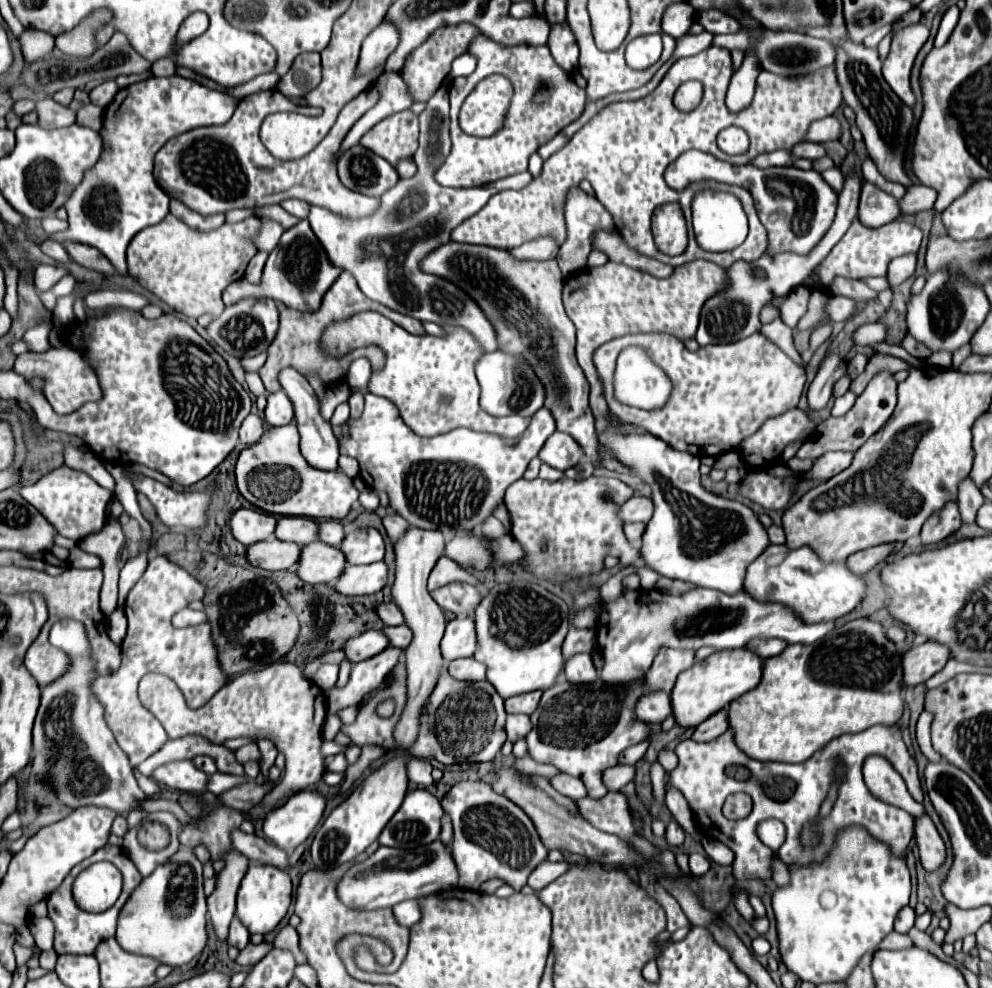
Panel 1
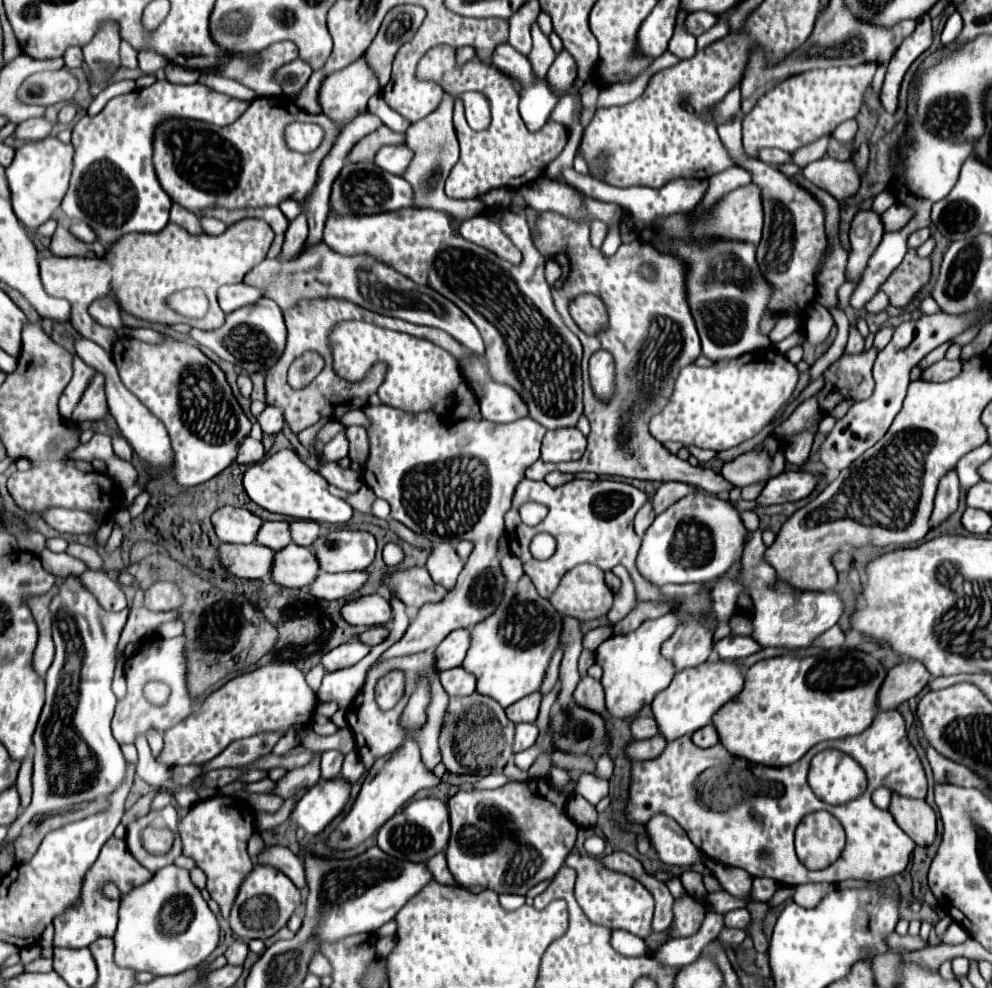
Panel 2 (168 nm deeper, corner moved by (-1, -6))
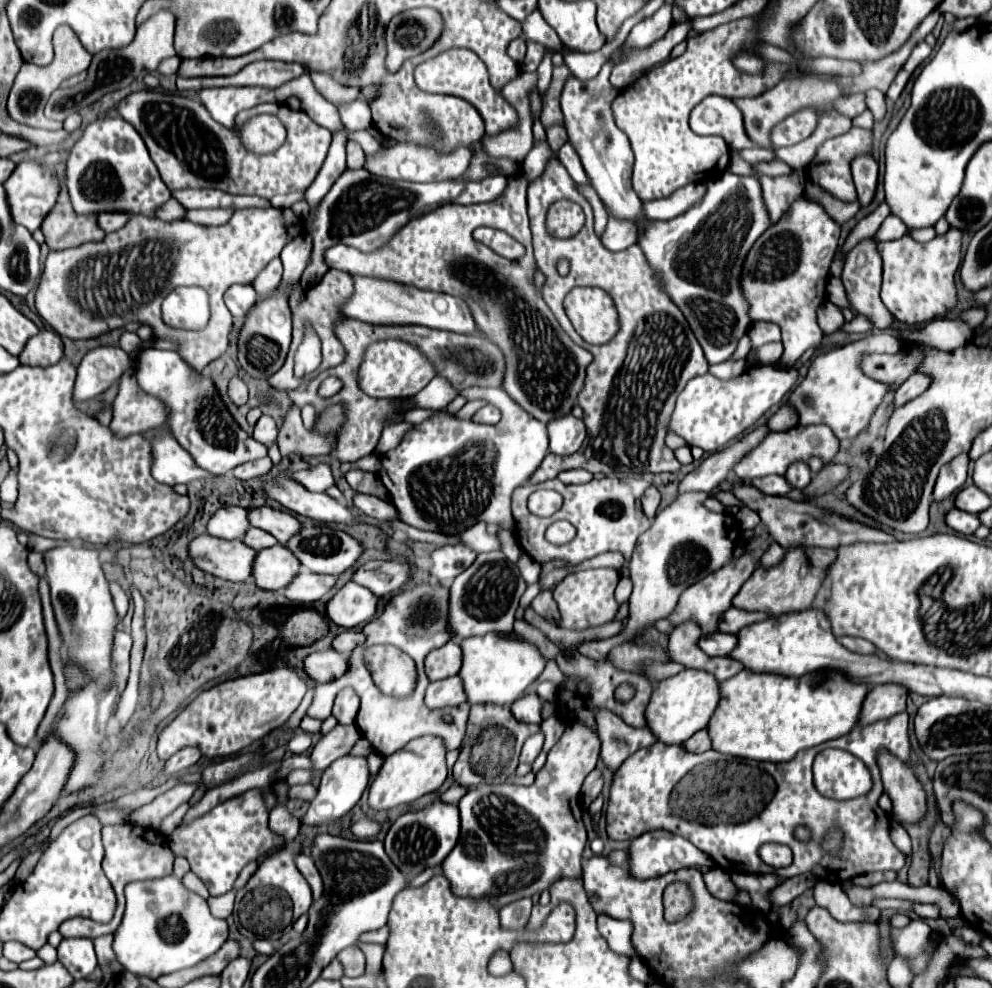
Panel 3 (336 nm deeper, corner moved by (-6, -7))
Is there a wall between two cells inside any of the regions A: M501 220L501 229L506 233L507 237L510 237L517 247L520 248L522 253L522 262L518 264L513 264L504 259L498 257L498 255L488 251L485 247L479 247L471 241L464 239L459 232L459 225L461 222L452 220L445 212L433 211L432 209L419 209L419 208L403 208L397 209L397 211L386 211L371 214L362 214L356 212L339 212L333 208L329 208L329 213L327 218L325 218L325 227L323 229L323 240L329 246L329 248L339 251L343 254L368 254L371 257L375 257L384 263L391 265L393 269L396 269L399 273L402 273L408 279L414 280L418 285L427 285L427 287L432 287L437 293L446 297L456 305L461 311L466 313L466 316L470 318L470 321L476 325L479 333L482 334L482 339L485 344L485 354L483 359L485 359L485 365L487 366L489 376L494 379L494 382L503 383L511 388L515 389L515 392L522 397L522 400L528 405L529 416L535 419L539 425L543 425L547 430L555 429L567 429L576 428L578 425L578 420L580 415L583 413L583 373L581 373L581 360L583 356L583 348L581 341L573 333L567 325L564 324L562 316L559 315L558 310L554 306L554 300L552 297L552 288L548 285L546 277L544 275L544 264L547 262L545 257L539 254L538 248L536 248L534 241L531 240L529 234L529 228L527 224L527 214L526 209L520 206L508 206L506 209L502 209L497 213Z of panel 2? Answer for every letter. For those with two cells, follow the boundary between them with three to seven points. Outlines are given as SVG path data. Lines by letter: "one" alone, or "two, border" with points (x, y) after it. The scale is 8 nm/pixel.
A: one

